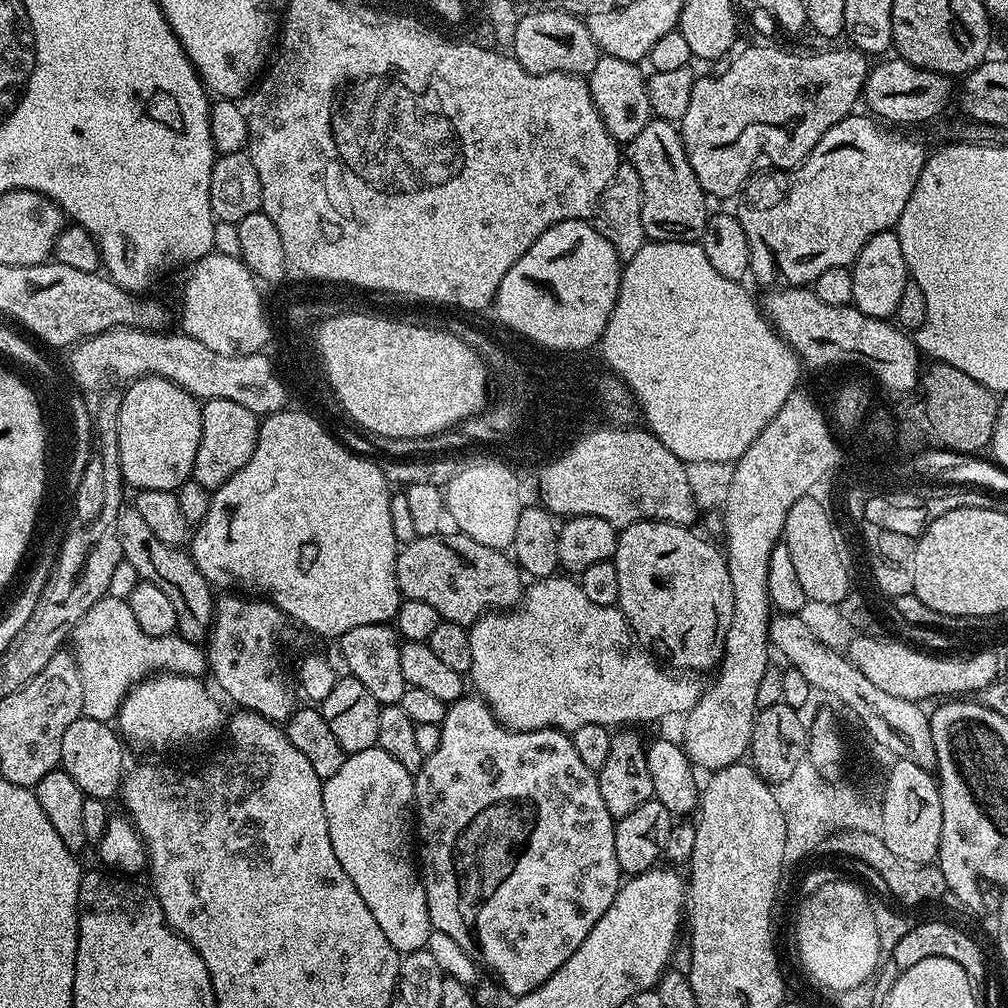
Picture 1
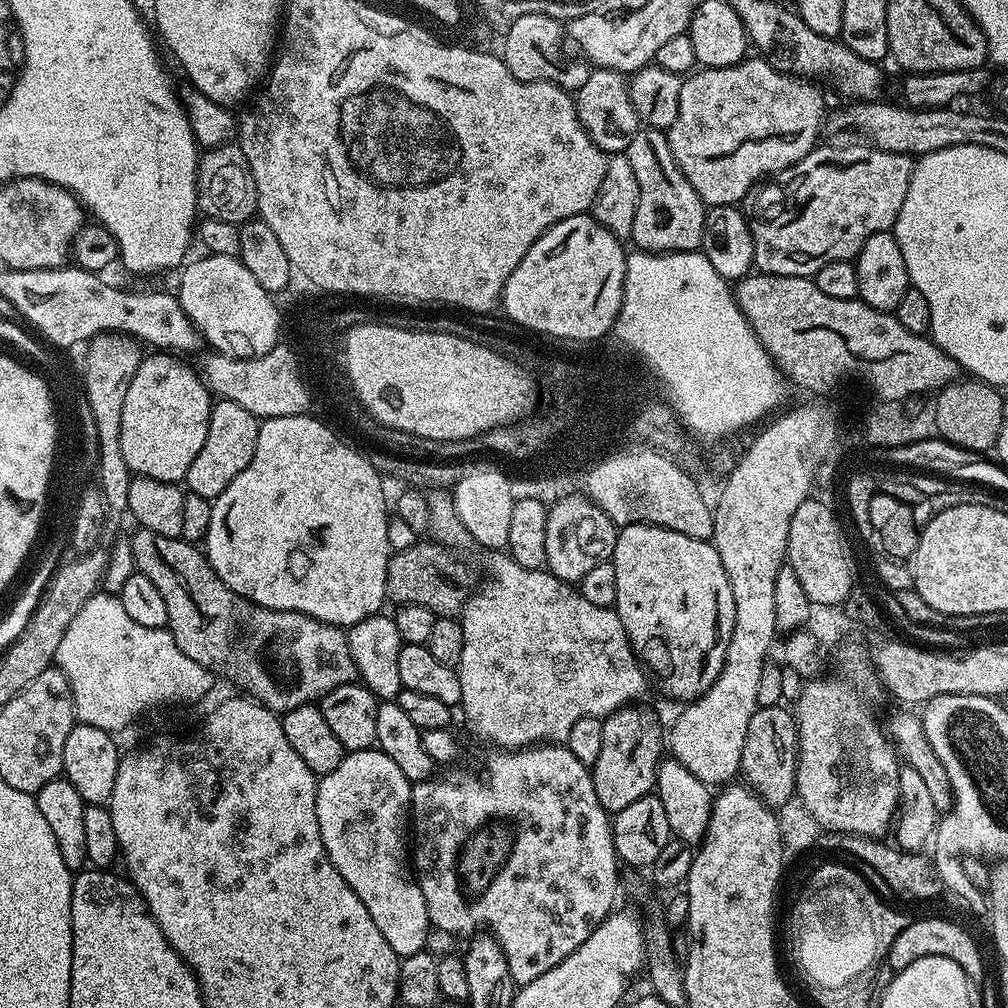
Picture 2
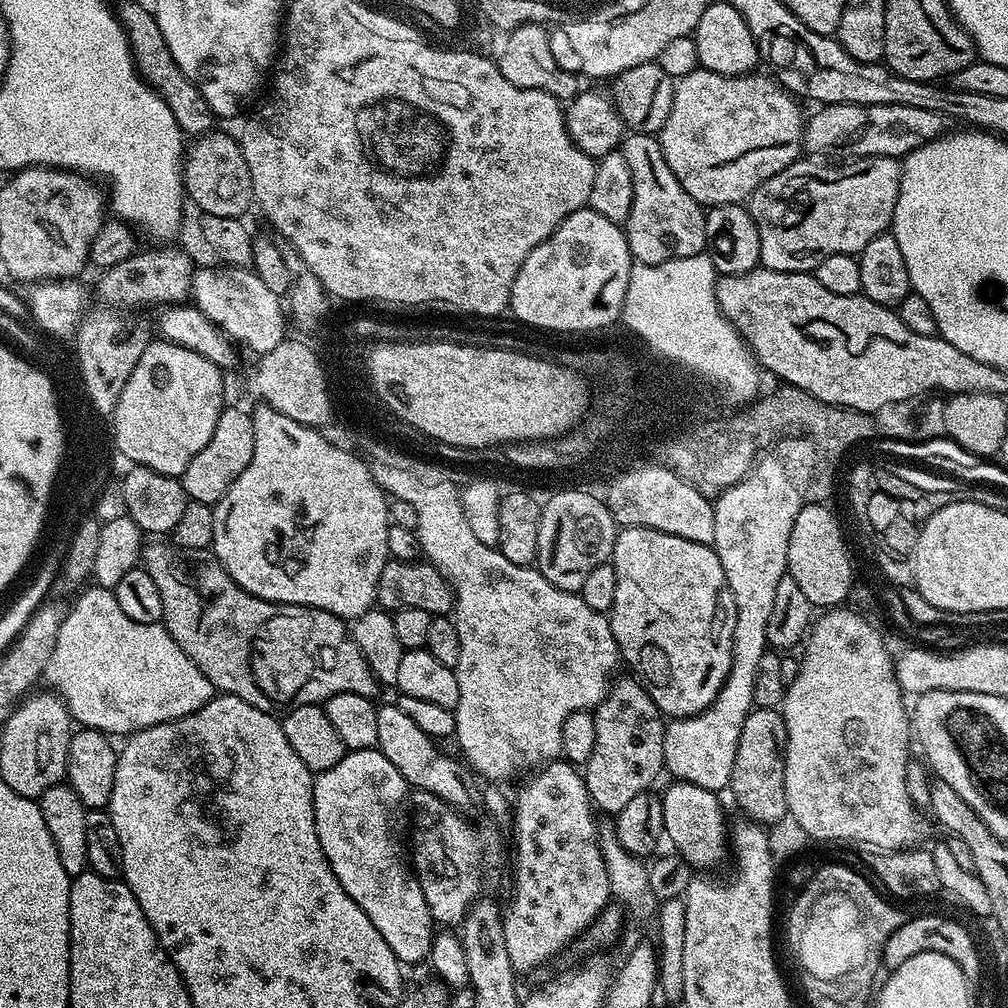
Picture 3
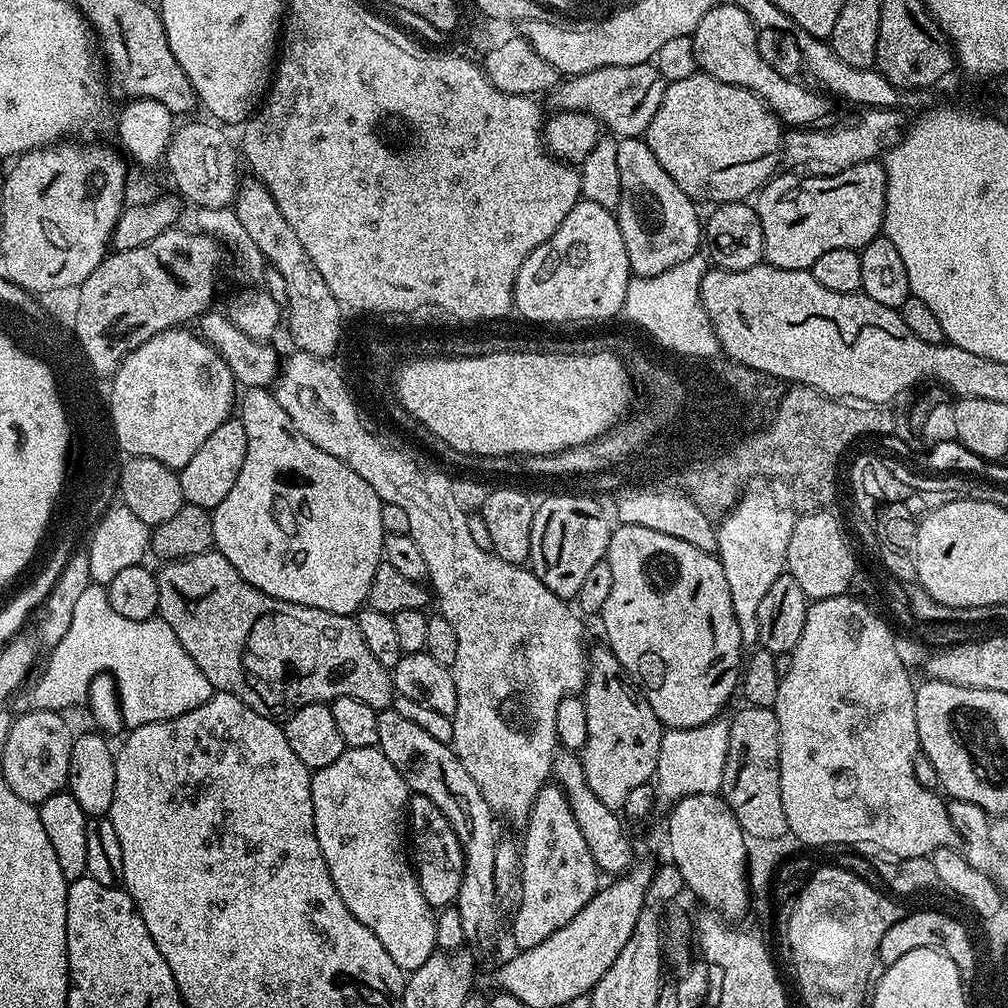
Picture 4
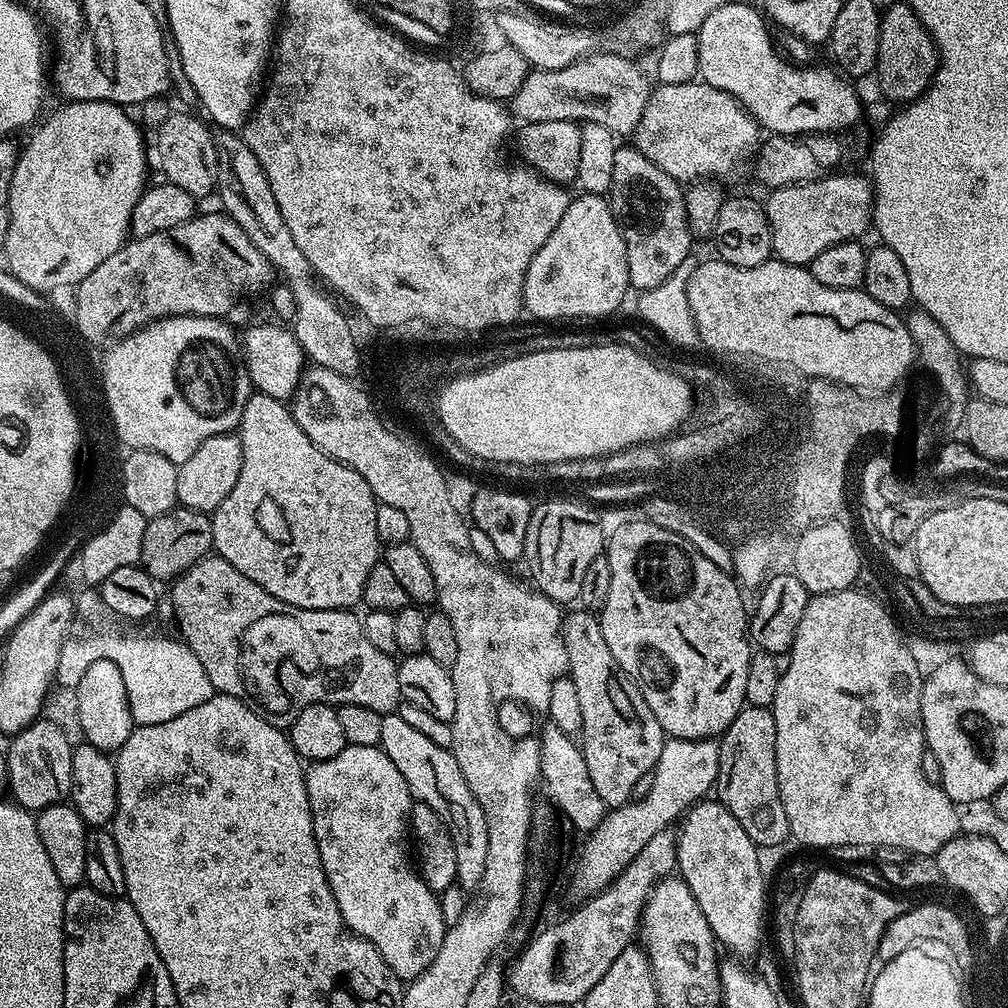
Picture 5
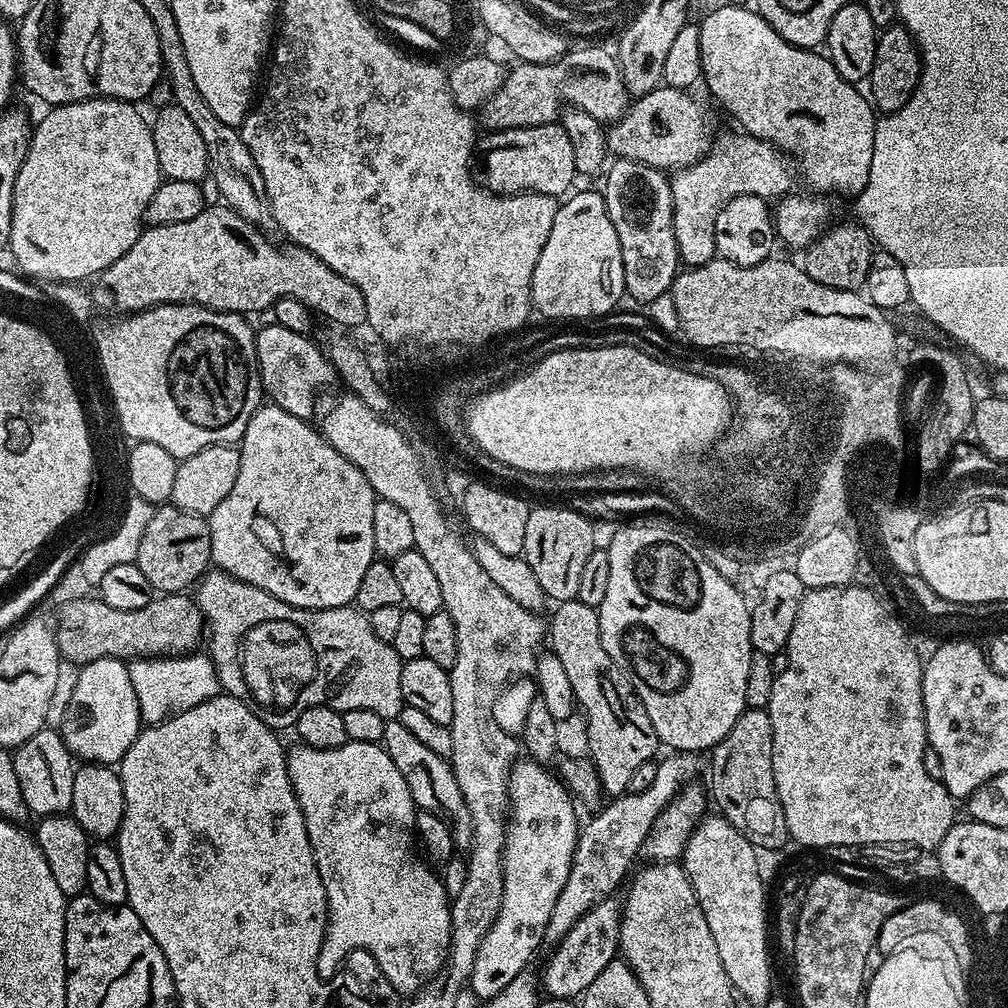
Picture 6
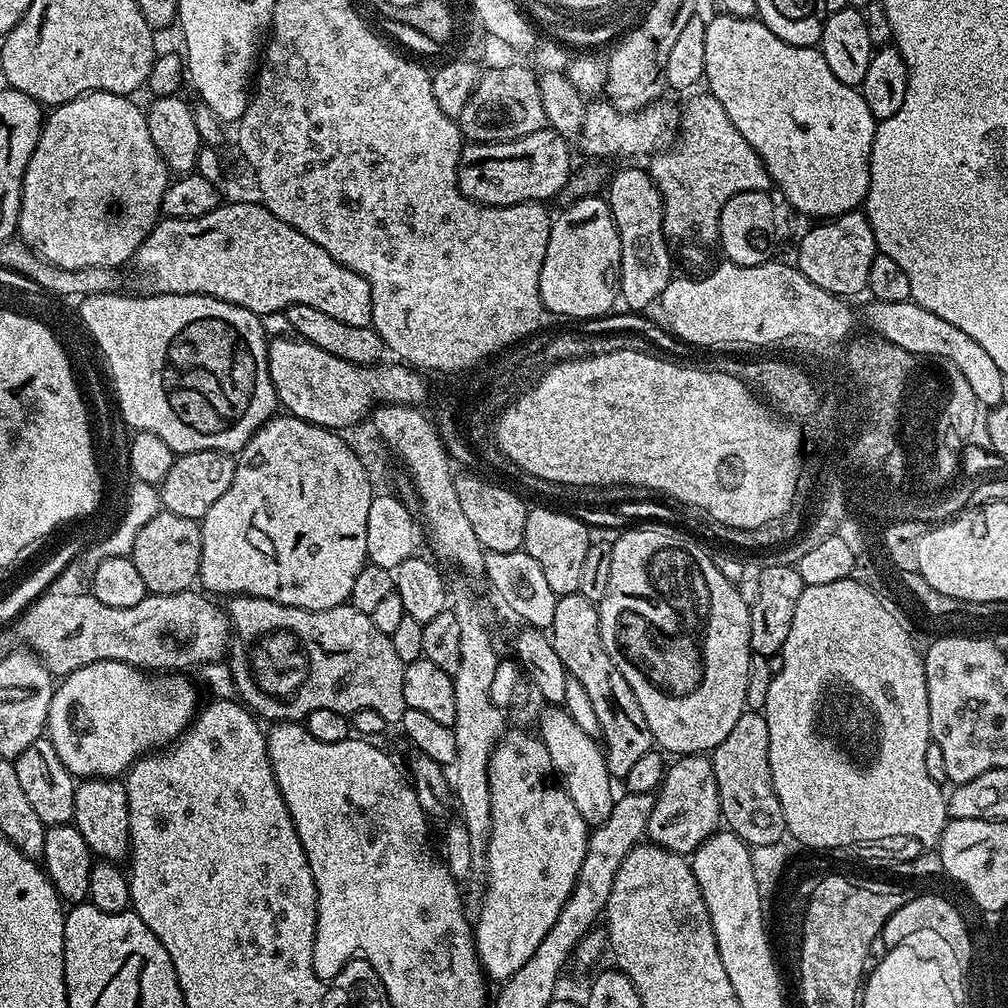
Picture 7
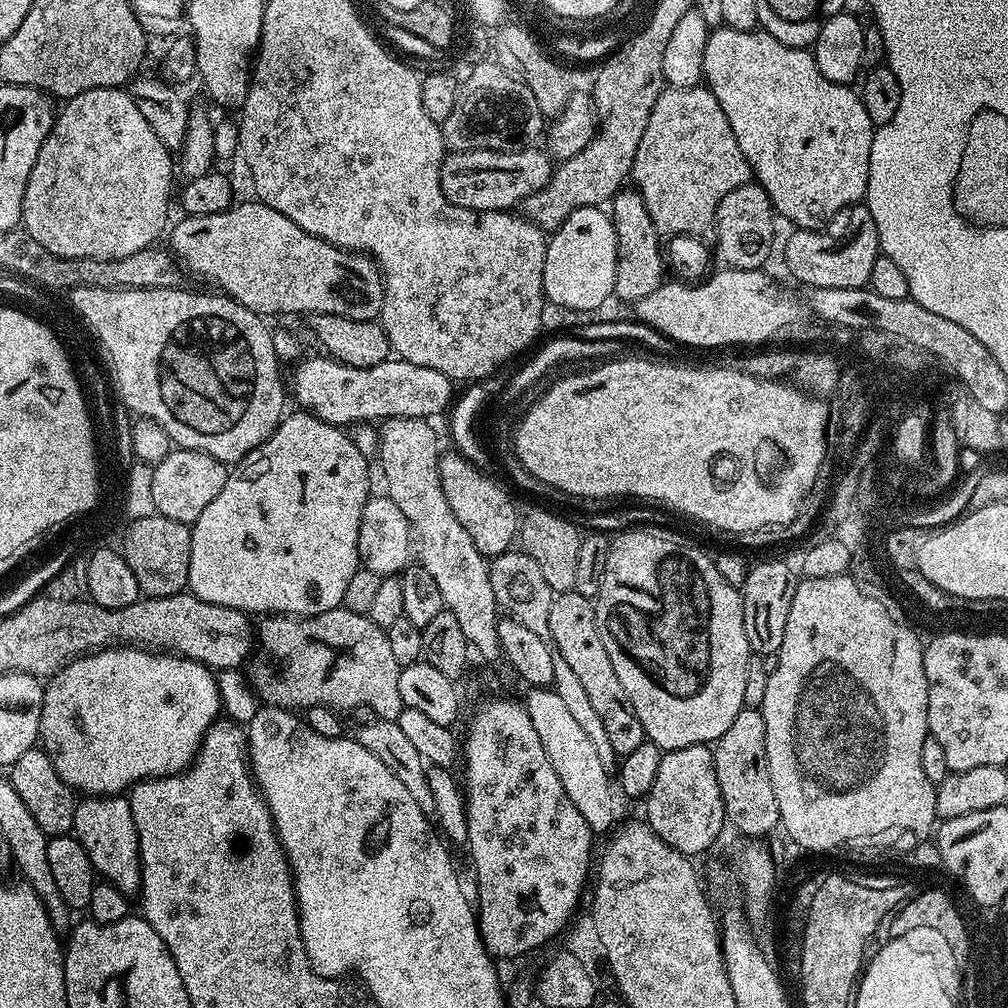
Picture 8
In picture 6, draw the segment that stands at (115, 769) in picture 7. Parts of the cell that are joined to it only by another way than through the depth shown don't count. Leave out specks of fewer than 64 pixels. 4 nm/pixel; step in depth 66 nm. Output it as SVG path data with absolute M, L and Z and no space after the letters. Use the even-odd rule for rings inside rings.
M111 656L83 665L76 676L76 685L68 696L64 725L58 731L64 737L73 757L80 762L115 765L130 750L142 727L139 702L135 696L129 665Z

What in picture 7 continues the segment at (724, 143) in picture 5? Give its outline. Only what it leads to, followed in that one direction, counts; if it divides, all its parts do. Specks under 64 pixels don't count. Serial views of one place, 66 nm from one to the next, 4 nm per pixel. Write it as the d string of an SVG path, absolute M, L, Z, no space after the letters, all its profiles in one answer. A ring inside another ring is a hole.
M600 98L593 99L584 110L582 141L584 140L585 150L592 156L644 156L643 158L648 158L671 147L679 129L681 113L678 108L667 104L666 101L667 99L661 98L652 104L647 104L645 108L637 112L617 112L611 103Z

